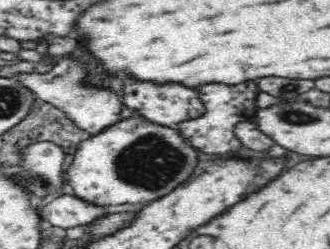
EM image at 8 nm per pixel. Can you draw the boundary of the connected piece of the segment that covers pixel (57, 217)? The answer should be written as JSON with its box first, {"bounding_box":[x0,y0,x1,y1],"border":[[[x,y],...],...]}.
{"bounding_box":[41,192,109,228],"border":[[[71,192],[59,196],[57,200],[53,200],[51,204],[47,204],[45,208],[41,208],[41,224],[47,228],[47,220],[51,222],[51,226],[59,226],[59,228],[73,228],[79,224],[91,224],[95,218],[109,214],[105,208],[93,206],[93,204],[85,204],[81,202],[77,196],[73,196]]]}

